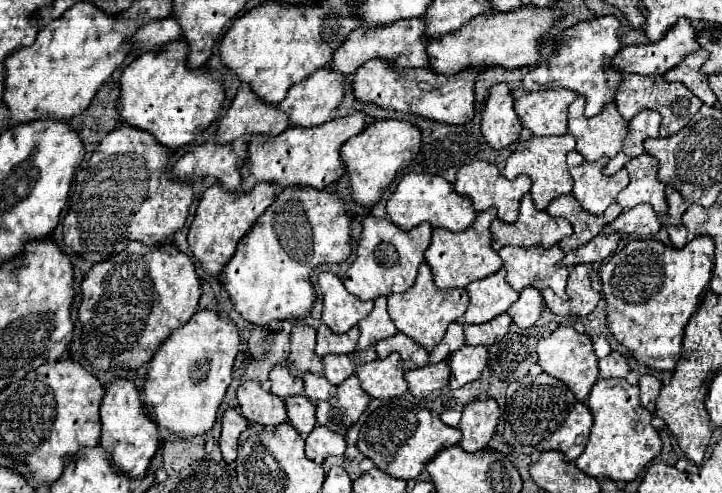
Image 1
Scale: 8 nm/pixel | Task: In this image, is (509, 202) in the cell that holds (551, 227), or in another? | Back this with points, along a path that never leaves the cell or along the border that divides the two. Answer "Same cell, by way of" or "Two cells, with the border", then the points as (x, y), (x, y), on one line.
Two cells, with the border (497, 217), (503, 223), (506, 224), (513, 224), (514, 222), (517, 222), (519, 218), (521, 199), (527, 193), (529, 193)

